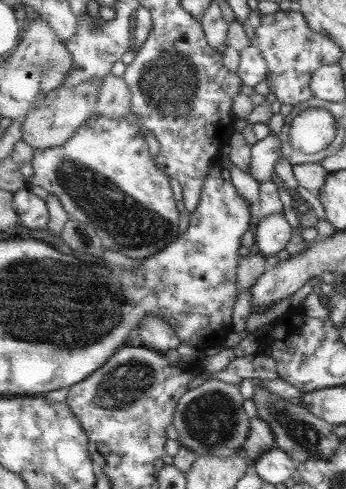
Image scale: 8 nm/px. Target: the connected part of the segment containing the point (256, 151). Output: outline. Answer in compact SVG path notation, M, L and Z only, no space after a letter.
M269 133L263 139L257 140L250 145L250 162L248 165L249 175L259 182L270 182L274 173L273 166L277 159L282 157L278 138Z

